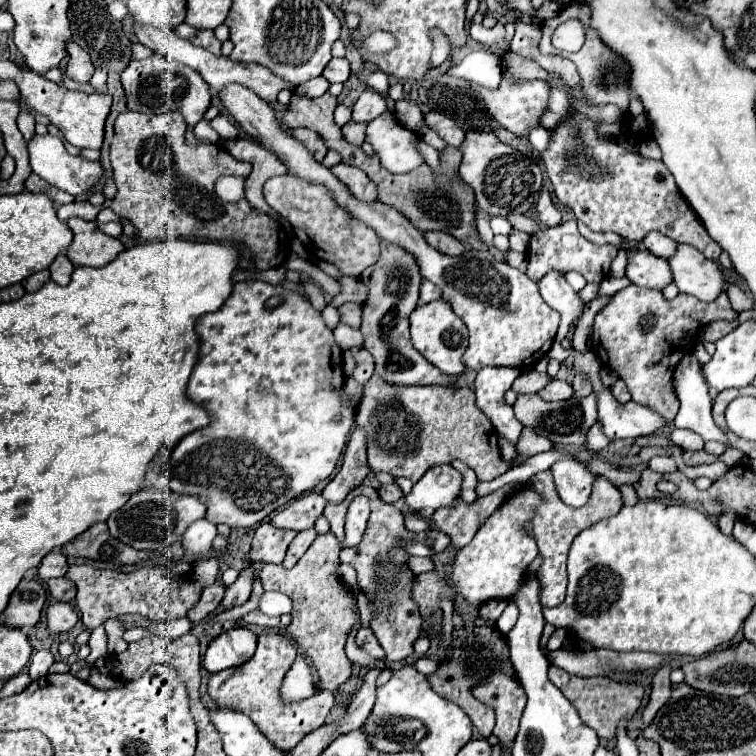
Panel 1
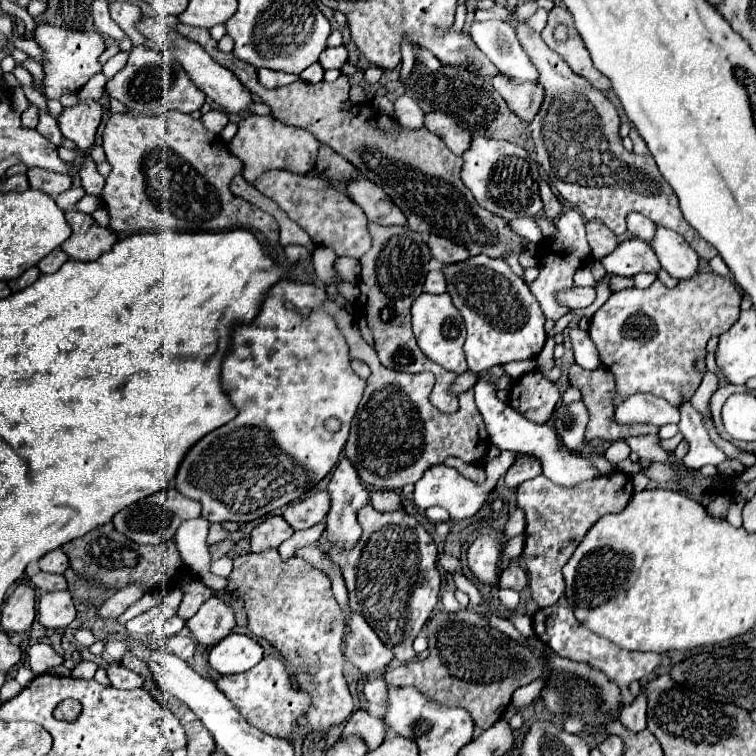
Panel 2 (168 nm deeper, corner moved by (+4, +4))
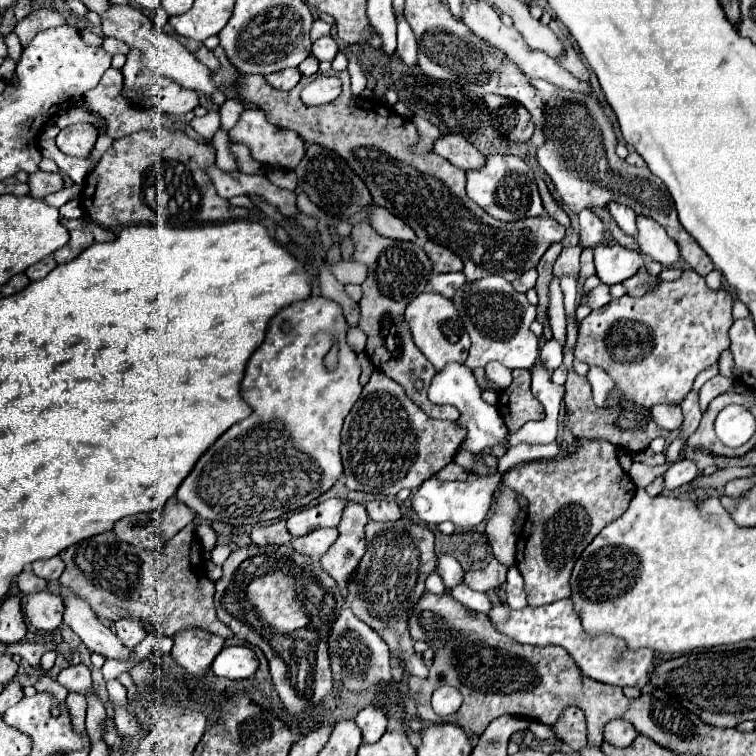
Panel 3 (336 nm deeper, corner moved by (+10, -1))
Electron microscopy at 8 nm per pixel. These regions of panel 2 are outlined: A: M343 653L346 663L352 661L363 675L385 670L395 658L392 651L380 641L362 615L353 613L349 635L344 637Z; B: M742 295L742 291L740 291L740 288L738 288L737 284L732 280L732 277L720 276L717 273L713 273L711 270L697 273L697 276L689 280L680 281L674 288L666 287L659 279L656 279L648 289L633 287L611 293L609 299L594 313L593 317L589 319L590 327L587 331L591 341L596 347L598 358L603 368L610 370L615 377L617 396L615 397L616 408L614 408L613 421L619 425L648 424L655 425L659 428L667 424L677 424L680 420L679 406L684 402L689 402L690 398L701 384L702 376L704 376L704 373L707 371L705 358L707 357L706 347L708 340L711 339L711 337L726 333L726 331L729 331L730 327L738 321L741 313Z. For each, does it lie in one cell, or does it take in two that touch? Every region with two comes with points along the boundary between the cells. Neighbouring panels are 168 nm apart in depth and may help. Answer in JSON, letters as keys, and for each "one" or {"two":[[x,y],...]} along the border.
{"A":"one","B":{"two":[[616,403],[625,399],[633,392],[649,392],[664,398],[678,408]]}}

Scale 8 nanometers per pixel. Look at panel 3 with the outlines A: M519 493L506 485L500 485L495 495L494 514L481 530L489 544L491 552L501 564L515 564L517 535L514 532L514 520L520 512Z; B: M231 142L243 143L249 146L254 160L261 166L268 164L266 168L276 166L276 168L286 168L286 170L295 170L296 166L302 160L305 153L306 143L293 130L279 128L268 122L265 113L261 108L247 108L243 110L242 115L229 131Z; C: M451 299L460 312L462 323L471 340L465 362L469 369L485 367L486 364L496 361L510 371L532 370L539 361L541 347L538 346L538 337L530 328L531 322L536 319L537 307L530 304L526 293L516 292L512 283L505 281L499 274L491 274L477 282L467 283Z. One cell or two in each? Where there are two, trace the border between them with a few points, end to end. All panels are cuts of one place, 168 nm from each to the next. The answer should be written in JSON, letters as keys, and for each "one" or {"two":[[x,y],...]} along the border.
{"A":"one","B":"one","C":"one"}

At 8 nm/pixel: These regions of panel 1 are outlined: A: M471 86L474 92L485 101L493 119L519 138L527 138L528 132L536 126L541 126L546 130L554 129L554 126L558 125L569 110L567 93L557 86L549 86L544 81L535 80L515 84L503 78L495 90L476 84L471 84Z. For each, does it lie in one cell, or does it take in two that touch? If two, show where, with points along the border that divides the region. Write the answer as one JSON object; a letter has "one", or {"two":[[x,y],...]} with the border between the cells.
{"A":{"two":[[550,86],[545,108],[538,117],[539,125]]}}

